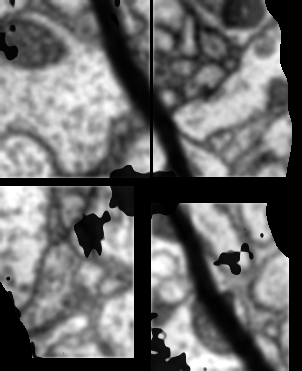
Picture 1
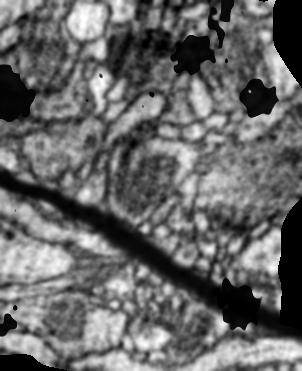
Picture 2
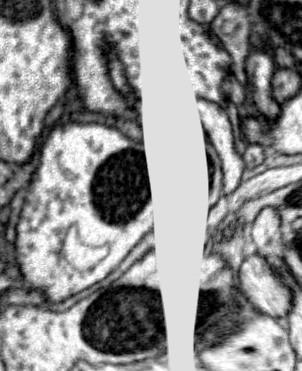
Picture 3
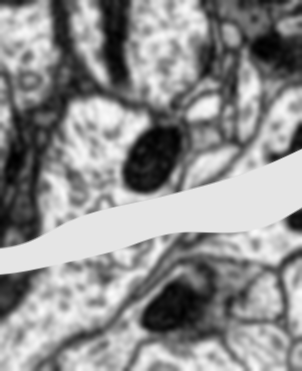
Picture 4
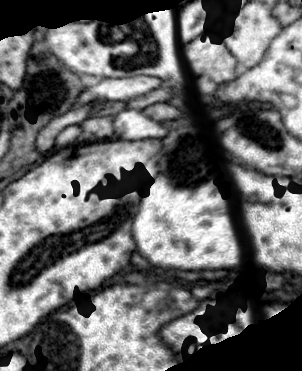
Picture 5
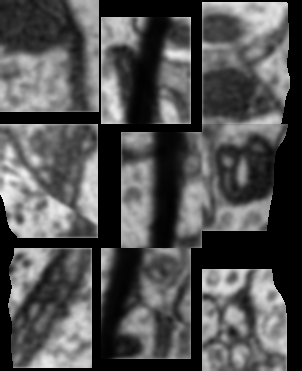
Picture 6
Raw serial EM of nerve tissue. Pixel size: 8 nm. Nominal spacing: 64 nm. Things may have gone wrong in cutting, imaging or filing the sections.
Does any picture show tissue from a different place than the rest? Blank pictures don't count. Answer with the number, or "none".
2

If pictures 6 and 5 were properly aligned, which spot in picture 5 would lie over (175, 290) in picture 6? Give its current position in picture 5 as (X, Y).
(209, 93)

